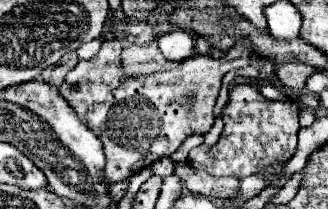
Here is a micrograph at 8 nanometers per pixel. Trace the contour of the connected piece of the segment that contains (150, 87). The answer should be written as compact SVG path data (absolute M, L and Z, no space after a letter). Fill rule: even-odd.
M104 40L98 54L88 62L78 62L60 86L64 100L74 106L78 118L104 144L104 174L112 184L174 154L188 134L208 132L214 124L212 108L224 74L248 66L252 60L252 52L244 40L216 60L212 56L196 56L180 62L176 70L130 76L120 70L122 47L119 40ZM188 90L192 90L192 110L184 108L184 94Z

